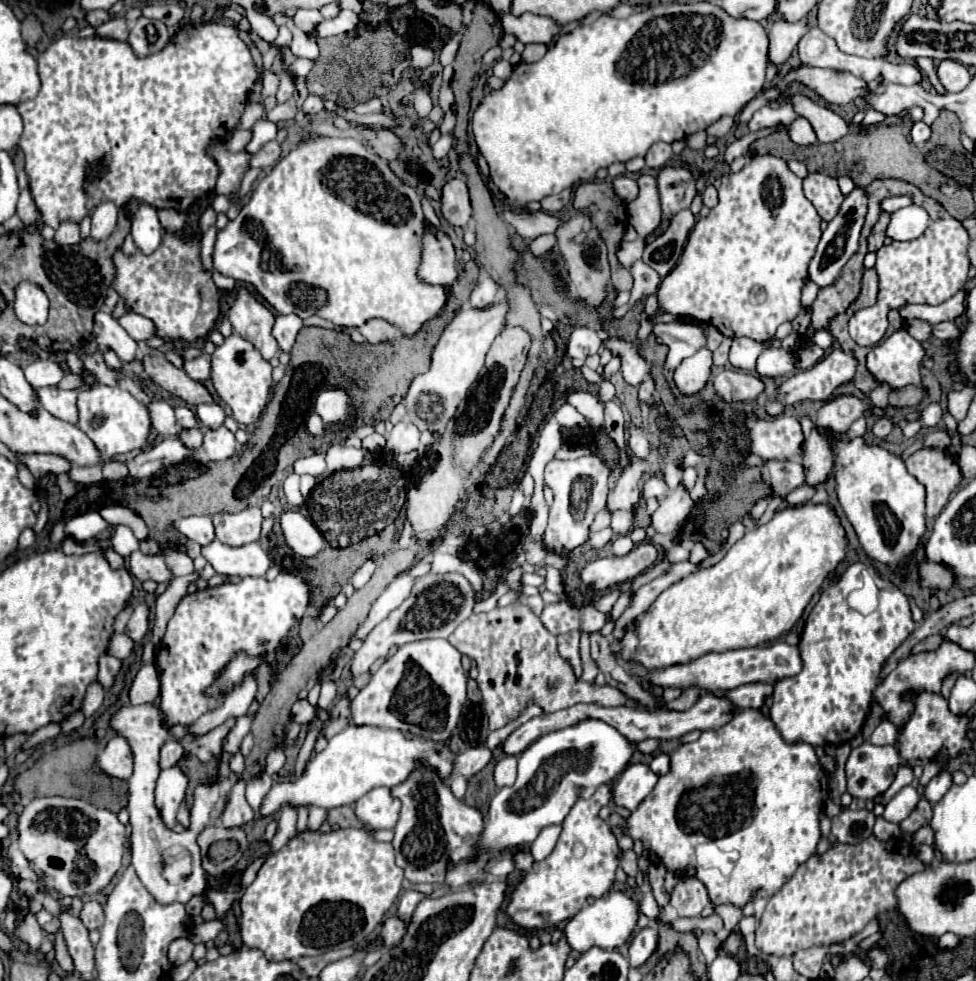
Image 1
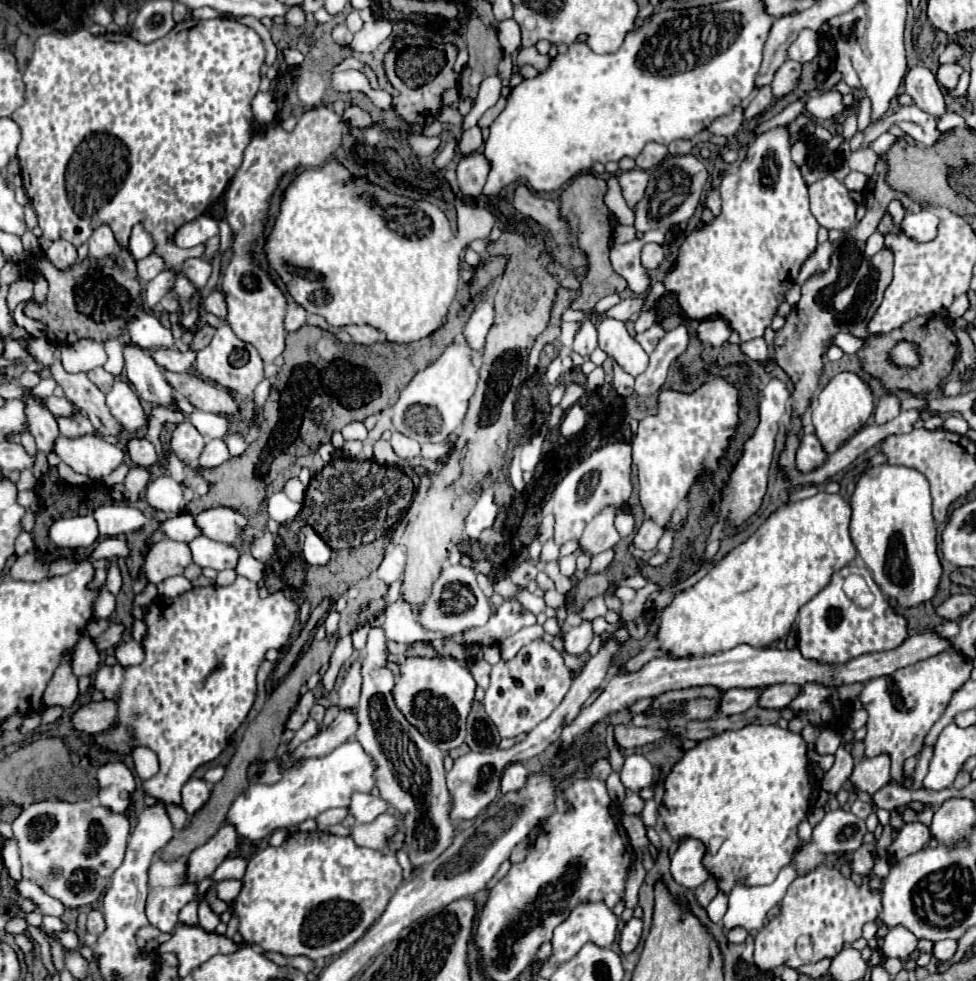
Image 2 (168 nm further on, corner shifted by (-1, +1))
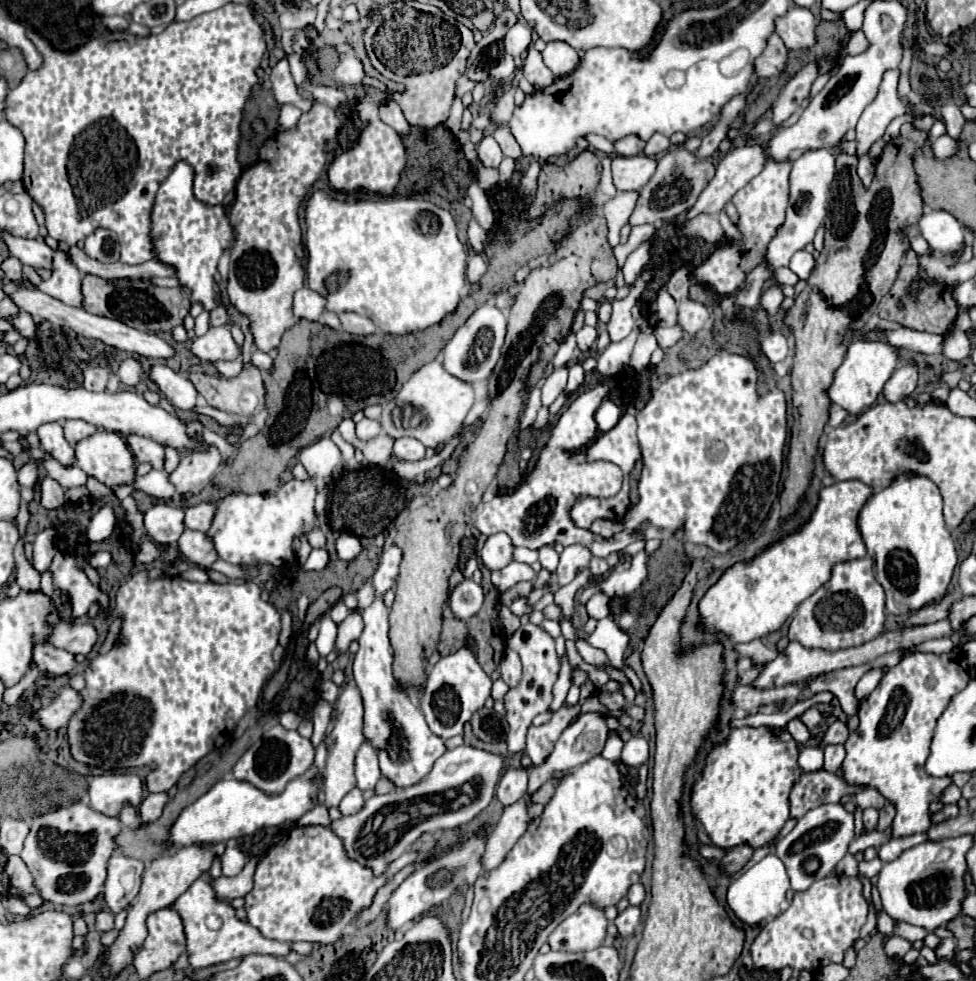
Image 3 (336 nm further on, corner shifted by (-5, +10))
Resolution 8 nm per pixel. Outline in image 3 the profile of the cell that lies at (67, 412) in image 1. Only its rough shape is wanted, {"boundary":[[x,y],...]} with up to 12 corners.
{"boundary":[[67,420],[63,424],[69,444],[97,432],[89,422]]}

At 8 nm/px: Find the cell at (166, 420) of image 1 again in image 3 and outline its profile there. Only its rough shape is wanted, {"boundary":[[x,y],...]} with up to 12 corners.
{"boundary":[[151,364],[149,378],[179,410],[197,404],[197,390],[185,374]]}

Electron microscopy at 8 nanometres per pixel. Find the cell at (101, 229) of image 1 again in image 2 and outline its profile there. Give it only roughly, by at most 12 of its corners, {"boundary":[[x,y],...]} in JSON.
{"boundary":[[109,225],[89,237],[89,257],[103,259],[115,251]]}

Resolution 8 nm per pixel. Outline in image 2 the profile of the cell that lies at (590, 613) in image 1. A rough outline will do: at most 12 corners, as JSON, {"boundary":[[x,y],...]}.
{"boundary":[[591,623],[573,627],[563,641],[565,653],[585,653],[593,639]]}

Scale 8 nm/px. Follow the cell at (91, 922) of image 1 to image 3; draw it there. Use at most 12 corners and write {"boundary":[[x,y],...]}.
{"boundary":[[109,910],[97,912],[97,930],[113,930],[113,914]]}

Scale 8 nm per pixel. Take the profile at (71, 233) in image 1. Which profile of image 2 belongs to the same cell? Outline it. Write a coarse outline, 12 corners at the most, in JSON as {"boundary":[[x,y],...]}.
{"boundary":[[53,241],[45,257],[67,271],[77,261],[77,249],[69,241]]}

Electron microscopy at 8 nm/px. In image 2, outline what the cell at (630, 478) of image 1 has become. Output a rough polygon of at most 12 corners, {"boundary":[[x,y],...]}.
{"boundary":[[609,507],[585,527],[581,553],[597,555],[621,541]]}

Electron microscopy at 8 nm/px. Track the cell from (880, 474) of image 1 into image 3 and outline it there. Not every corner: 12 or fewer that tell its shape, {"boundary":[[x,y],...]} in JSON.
{"boundary":[[927,476],[873,492],[859,532],[895,616],[947,592],[957,554]]}

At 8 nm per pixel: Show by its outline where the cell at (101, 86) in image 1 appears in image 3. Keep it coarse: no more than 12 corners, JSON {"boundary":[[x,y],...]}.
{"boundary":[[249,6],[43,58],[7,96],[67,246],[153,260],[177,162],[217,206],[267,50]]}

